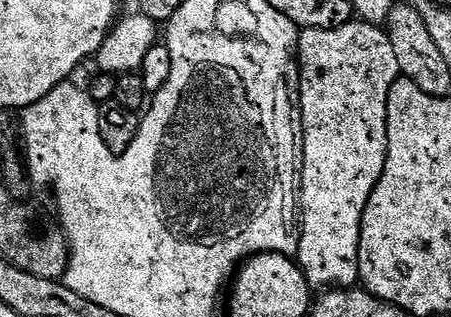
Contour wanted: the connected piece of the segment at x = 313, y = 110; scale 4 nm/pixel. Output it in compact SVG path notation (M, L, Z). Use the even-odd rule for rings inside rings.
M350 21L338 27L307 27L300 32L297 40L296 61L299 68L299 249L296 253L297 264L307 277L313 289L349 289L360 280L359 273L359 241L361 240L361 222L363 209L383 173L383 165L387 161L387 93L391 93L391 85L401 75L399 61L395 61L395 49L391 49L388 30L376 23Z

